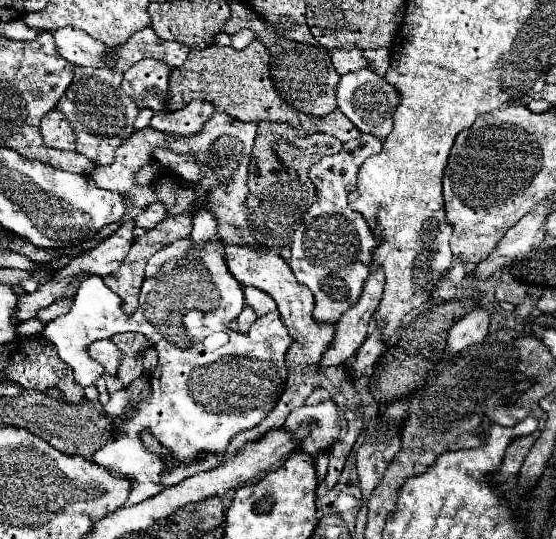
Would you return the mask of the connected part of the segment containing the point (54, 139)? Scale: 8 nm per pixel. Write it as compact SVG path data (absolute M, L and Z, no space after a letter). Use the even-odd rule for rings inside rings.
M50 110L48 114L44 114L40 132L42 132L44 144L50 148L58 148L58 150L74 150L76 148L72 126L58 110Z

